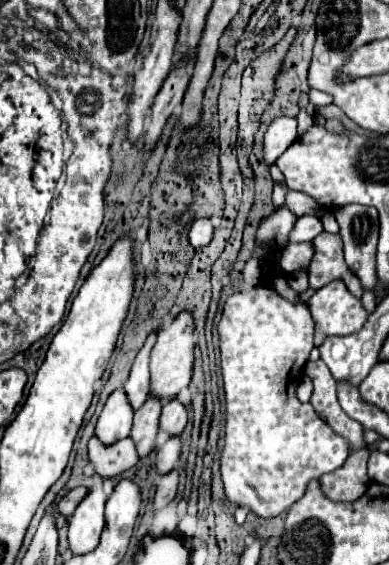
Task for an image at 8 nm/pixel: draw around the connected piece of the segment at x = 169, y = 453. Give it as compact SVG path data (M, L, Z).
M170 437L156 453L156 471L158 475L170 473L180 459L180 437Z

